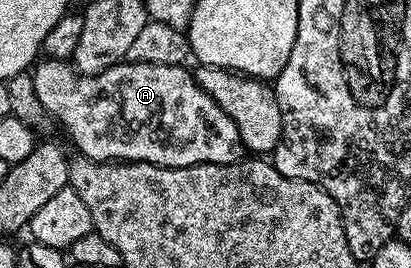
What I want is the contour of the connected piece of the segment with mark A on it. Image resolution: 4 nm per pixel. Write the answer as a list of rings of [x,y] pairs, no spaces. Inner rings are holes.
[[[42,58],[33,65],[32,86],[36,86],[36,98],[40,98],[40,106],[44,106],[47,114],[53,119],[55,116],[66,127],[67,134],[74,139],[74,144],[78,147],[77,151],[93,160],[108,160],[111,162],[139,160],[156,166],[164,166],[165,168],[187,168],[197,164],[237,164],[239,160],[243,159],[244,149],[240,138],[240,130],[236,130],[236,122],[232,122],[232,118],[228,118],[228,114],[224,114],[224,110],[220,110],[220,106],[216,106],[214,99],[198,85],[195,73],[193,71],[189,72],[188,69],[189,67],[180,64],[176,66],[160,66],[159,64],[149,64],[148,62],[140,64],[123,62],[95,76],[83,76],[74,67],[73,63],[65,60]]]

